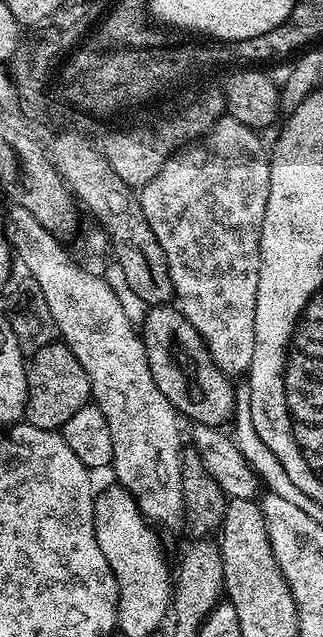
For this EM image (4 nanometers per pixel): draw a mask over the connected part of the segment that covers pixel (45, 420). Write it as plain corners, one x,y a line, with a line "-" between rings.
53,343
35,350
31,354
28,371
28,398
24,404
24,417
27,424
43,429
59,430
83,405
89,404
92,388
86,371
82,371
82,363
74,359
68,346

